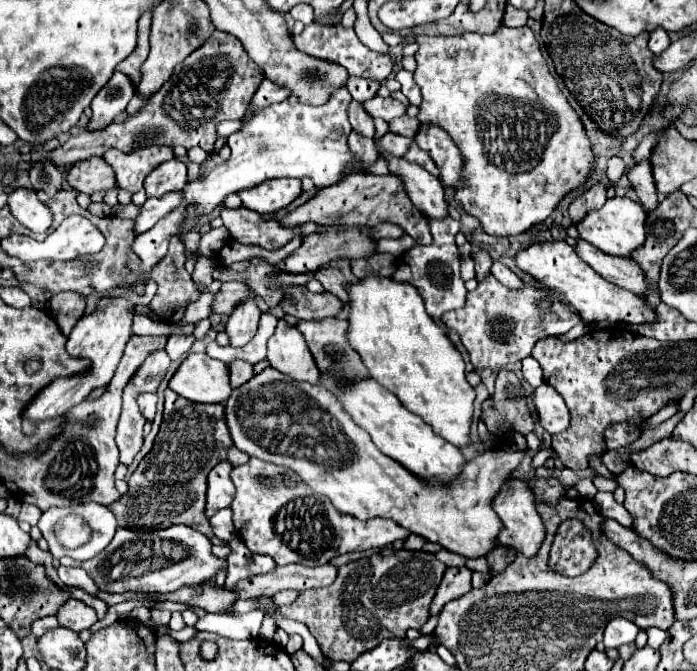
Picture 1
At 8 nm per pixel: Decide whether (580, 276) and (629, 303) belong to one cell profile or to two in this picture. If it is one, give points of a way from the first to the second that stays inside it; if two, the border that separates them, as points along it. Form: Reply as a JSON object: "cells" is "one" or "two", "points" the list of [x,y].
{"cells":"one","points":[[602,289]]}

